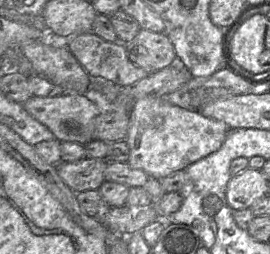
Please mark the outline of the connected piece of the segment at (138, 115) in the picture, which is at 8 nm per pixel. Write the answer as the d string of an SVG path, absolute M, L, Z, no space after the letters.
M142 97L134 102L129 114L128 133L125 138L130 149L127 163L133 168L143 170L150 178L161 180L217 151L228 132L229 127L223 121L206 117L199 110L170 104L163 97Z

